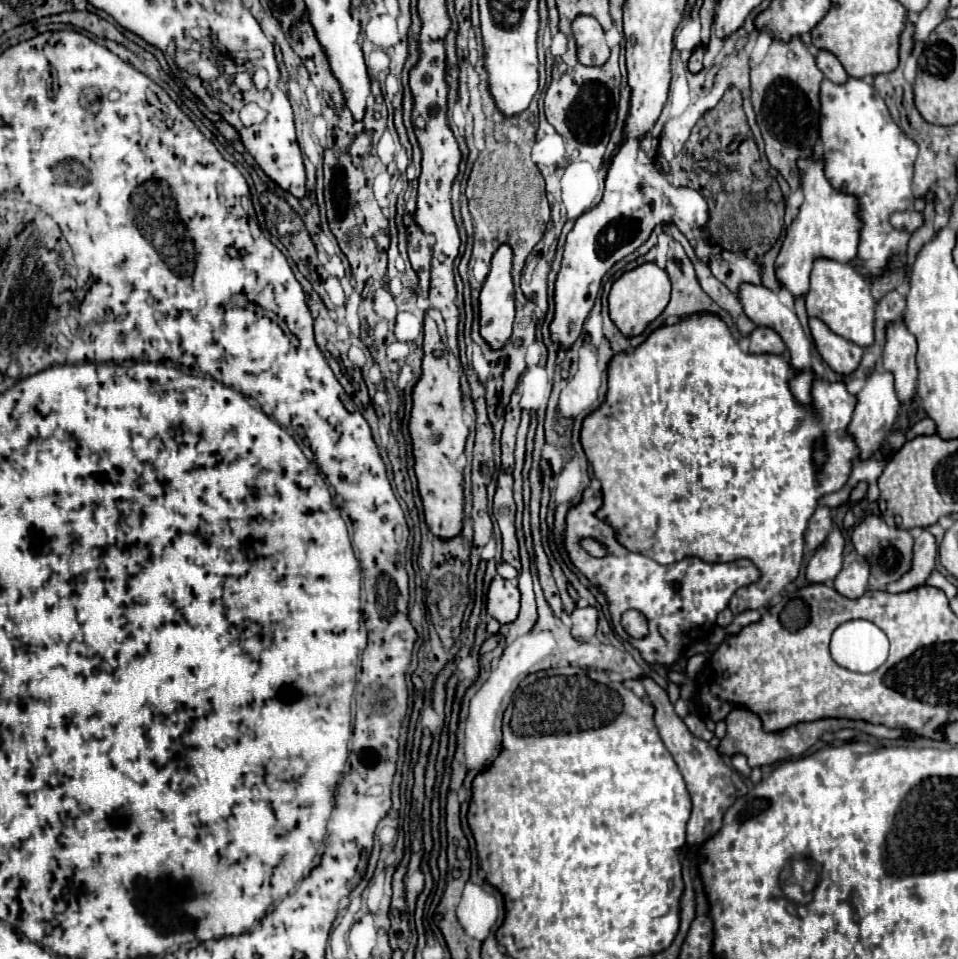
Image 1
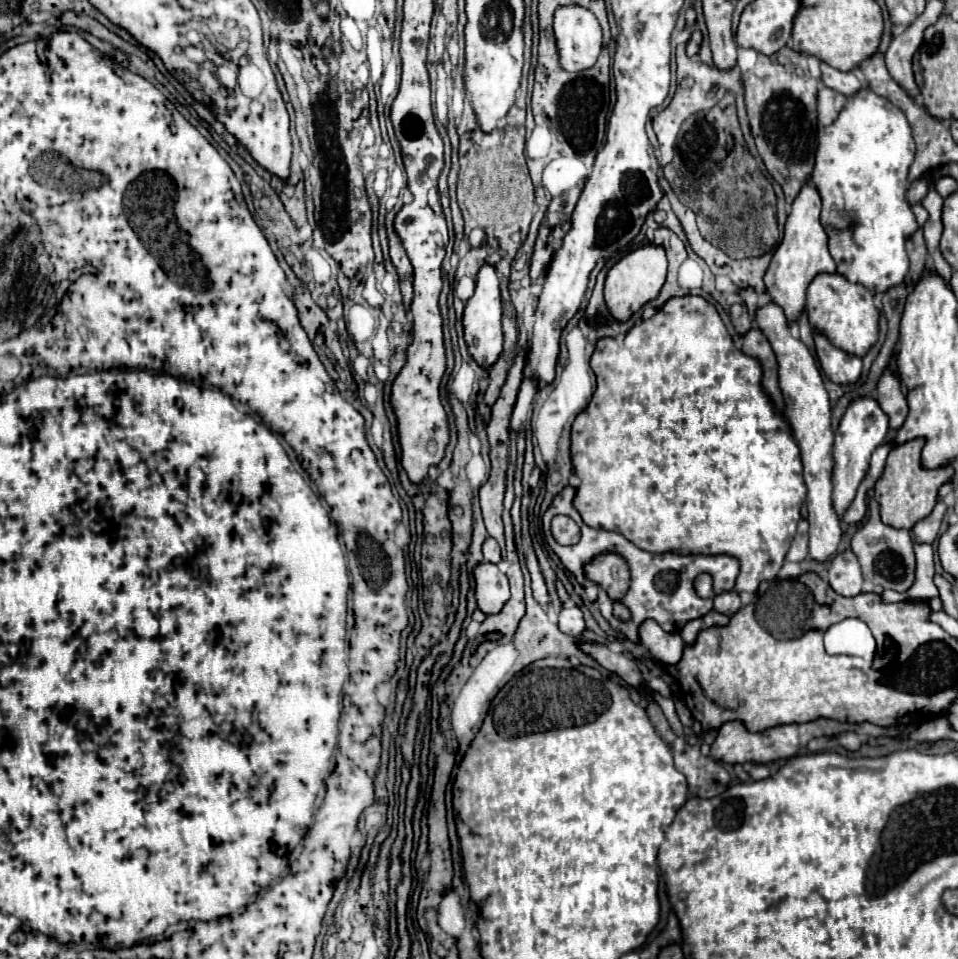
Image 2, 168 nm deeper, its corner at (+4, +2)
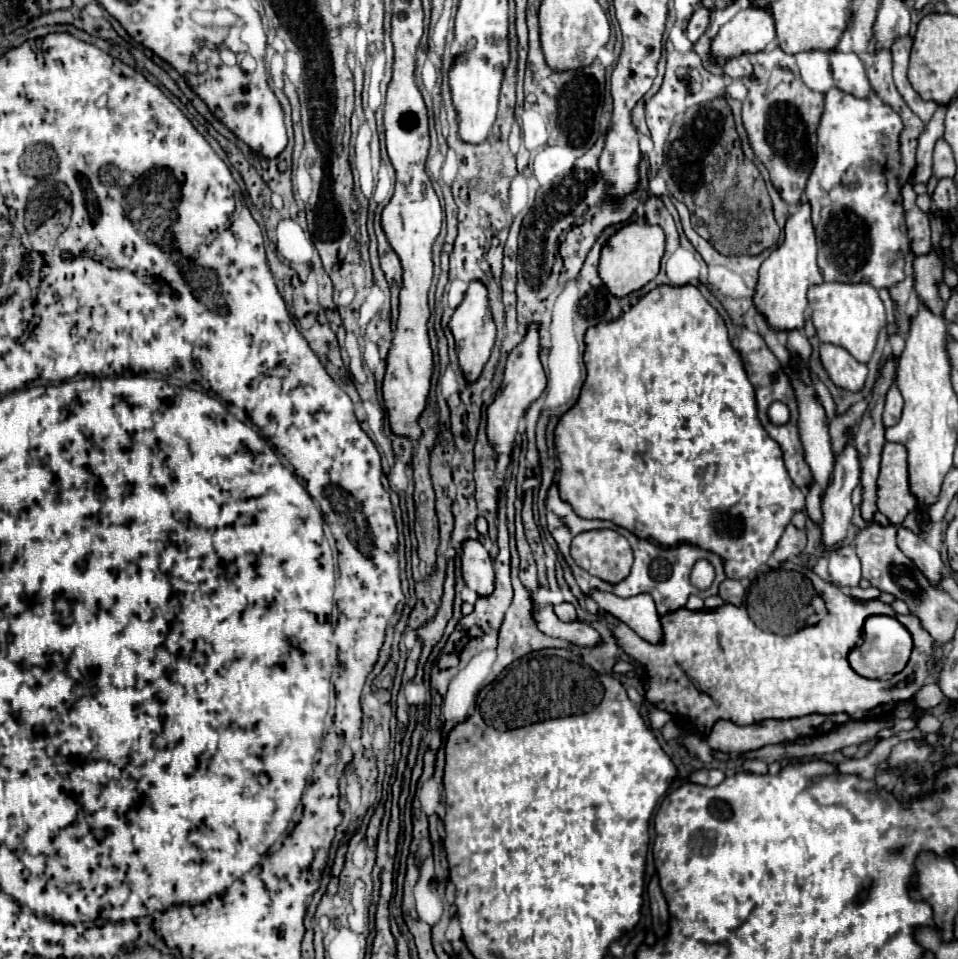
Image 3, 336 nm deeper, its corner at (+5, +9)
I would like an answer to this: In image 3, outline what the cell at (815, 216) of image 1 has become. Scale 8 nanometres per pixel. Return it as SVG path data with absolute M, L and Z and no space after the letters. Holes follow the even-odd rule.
M804 200L798 204L798 210L788 216L784 226L784 242L762 262L760 278L756 286L754 306L768 318L768 324L776 330L796 330L804 324L806 312L806 290L812 284L820 284L822 270L818 268L818 244L816 230L810 218L810 204Z

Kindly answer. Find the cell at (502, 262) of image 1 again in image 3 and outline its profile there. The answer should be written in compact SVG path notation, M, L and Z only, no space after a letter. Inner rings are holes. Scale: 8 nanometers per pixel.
M472 280L462 304L456 308L452 320L450 320L450 330L456 338L456 348L458 348L458 358L460 358L460 368L466 376L468 382L474 382L490 358L494 340L496 340L496 324L490 316L490 302L488 302L488 290L480 280Z

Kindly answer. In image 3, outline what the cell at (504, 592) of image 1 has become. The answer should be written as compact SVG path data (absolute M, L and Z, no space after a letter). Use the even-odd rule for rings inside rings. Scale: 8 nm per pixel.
M478 540L464 542L462 574L466 586L480 598L486 598L494 592L494 562Z

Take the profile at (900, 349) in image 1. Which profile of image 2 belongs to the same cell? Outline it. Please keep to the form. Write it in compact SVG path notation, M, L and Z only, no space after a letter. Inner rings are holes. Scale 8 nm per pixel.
M889 367L879 385L877 385L877 403L883 409L883 413L889 419L889 427L891 429L899 429L907 417L907 401L905 401L905 393L901 391L901 381L899 377L893 373L893 369Z

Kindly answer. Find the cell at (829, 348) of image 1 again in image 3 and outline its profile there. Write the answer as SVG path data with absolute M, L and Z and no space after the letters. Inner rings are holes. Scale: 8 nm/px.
M822 344L820 346L820 360L824 370L828 372L830 380L846 390L860 390L864 386L868 368L866 364L854 360L854 356L850 356L848 350L844 350L842 346L834 346L834 344Z

